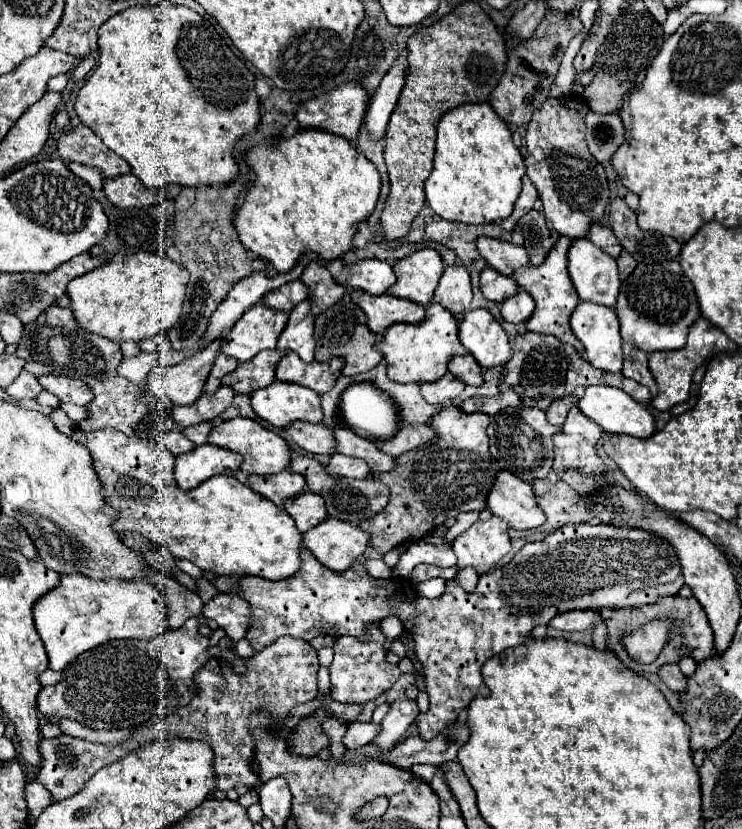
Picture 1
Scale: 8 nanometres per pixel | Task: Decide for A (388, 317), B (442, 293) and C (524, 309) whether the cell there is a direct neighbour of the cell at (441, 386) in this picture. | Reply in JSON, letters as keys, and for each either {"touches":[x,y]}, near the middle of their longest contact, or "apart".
{"A":"apart","B":"apart","C":"apart"}

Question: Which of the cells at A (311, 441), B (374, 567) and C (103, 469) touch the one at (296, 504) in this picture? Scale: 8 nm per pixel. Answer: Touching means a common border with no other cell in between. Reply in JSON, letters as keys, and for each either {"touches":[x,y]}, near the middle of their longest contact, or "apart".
{"A":"apart","B":"apart","C":{"touches":[292,519]}}

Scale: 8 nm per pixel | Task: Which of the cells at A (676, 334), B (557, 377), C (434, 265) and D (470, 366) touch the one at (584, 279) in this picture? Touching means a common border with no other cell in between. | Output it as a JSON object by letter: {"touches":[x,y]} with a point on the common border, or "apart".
{"A":{"touches":[618,293]},"B":"apart","C":"apart","D":"apart"}

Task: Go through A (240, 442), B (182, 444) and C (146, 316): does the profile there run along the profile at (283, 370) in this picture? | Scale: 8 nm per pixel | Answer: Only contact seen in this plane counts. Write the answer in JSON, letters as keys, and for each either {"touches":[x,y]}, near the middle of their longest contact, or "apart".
{"A":"apart","B":"apart","C":"apart"}

